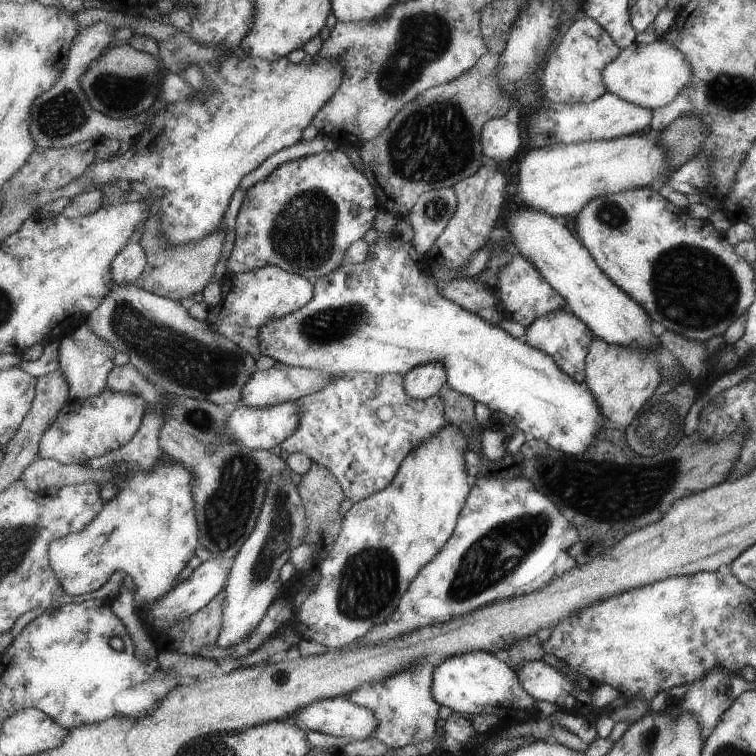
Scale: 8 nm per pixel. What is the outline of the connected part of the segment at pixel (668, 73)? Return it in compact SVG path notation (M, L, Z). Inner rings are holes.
M663 37L648 44L635 42L631 47L624 48L604 70L606 85L612 93L651 110L675 100L688 88L693 77L694 68L688 56Z

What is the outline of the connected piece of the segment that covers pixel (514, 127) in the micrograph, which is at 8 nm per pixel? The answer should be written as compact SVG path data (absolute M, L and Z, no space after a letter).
M507 118L489 120L480 138L485 158L509 164L509 160L513 160L523 148L521 134L521 126Z

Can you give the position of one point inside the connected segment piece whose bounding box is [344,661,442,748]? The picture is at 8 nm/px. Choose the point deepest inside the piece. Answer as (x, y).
(404, 705)

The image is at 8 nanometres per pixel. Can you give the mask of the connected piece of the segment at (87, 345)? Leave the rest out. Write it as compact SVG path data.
M87 322L67 333L59 342L59 365L69 381L71 399L86 399L101 394L108 387L109 373L116 367L115 358L118 358L116 348L93 332Z

